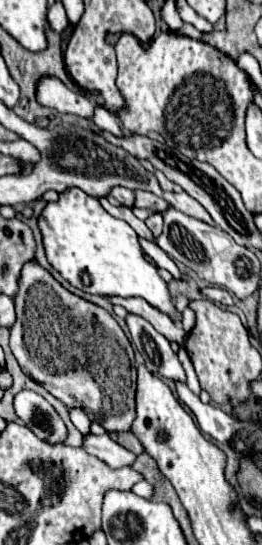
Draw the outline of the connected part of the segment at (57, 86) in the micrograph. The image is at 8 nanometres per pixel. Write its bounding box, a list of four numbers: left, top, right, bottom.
[36,77,94,119]

